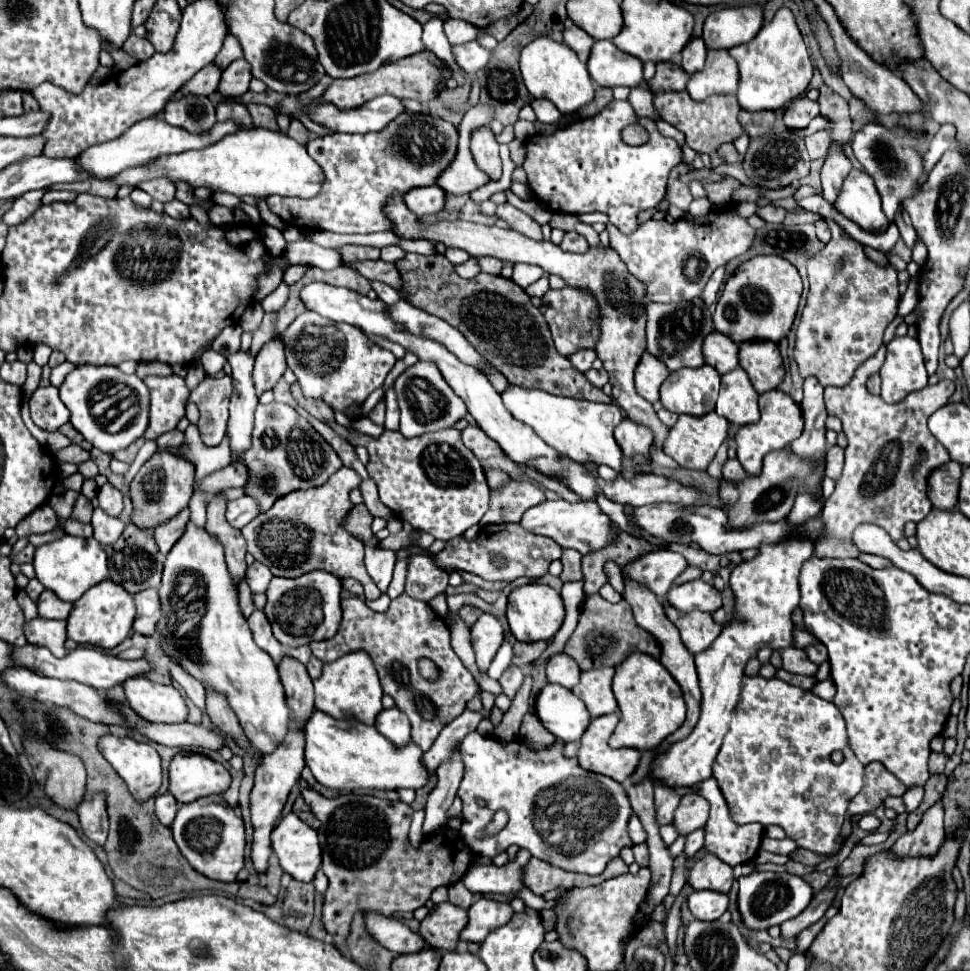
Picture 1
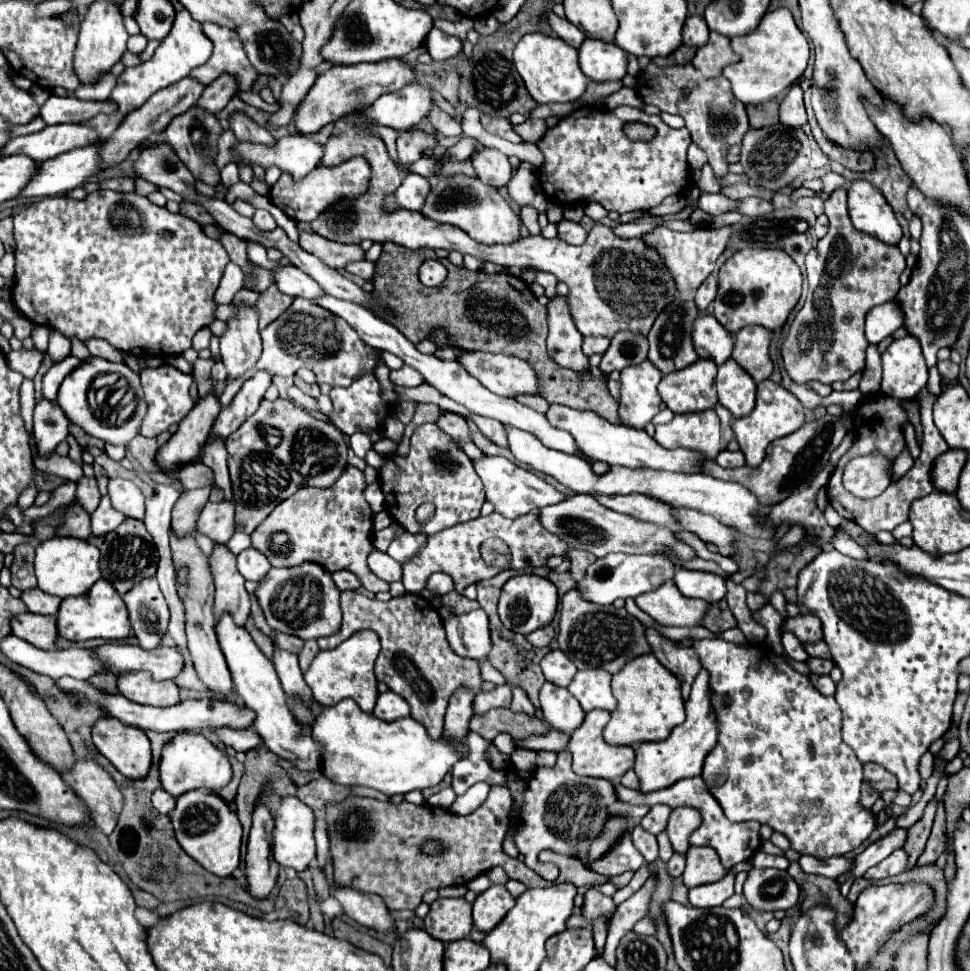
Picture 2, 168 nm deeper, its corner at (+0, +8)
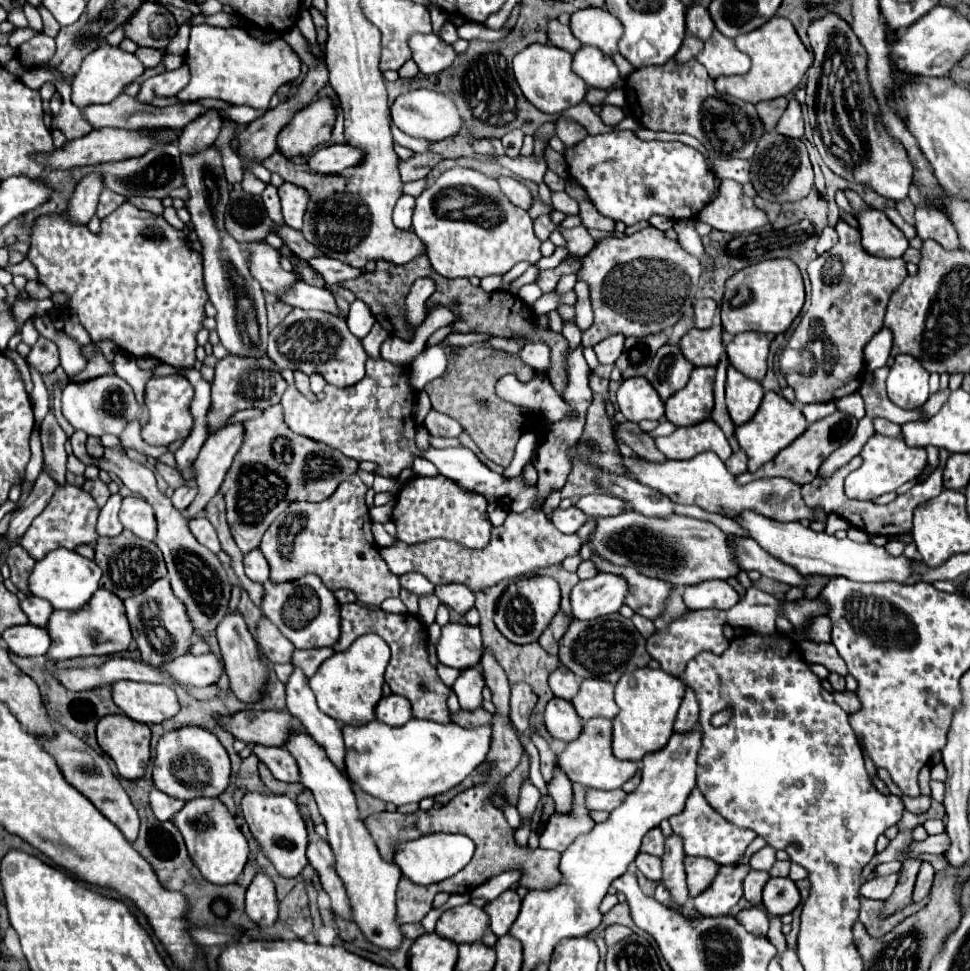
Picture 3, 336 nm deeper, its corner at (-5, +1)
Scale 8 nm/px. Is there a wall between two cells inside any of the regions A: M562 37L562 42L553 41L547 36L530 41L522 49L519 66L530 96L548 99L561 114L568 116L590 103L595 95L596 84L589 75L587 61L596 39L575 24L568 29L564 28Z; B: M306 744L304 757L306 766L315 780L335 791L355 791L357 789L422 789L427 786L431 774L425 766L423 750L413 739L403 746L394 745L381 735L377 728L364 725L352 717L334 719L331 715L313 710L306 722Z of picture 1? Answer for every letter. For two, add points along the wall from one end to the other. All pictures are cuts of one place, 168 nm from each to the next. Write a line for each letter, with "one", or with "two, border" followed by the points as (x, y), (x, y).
A: two, border (561, 42), (564, 42), (586, 64)
B: one

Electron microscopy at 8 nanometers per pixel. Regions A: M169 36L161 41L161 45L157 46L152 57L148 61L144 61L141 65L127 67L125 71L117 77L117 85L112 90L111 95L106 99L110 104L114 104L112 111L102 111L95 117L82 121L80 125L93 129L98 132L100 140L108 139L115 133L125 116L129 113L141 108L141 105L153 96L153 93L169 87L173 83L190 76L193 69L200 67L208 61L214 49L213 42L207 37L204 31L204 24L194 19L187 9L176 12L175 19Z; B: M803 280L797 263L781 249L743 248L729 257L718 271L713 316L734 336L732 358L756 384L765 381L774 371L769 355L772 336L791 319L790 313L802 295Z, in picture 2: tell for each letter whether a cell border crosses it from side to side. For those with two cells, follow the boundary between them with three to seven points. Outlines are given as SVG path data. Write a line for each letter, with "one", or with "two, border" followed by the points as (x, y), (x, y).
A: one
B: two, border (773, 332), (760, 325), (745, 325), (734, 336)

